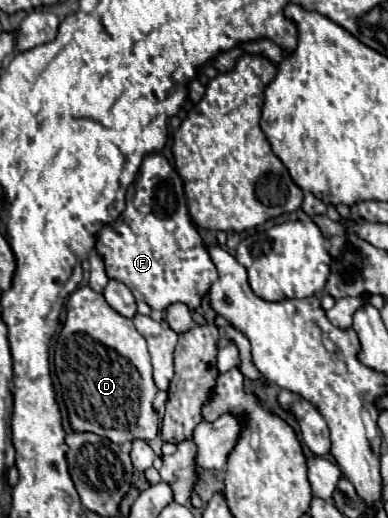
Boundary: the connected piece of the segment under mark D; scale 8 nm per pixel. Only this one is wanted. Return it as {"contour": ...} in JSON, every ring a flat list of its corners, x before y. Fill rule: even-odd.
{"contour":[[87,285,69,297,67,321,59,337,65,353,55,357,55,373,61,383,71,427,107,437,117,445,133,439,155,439,159,433,159,417,153,411,157,387,151,375,147,343,133,321,119,315,107,305,101,293],[107,347,117,353,107,353]]}

